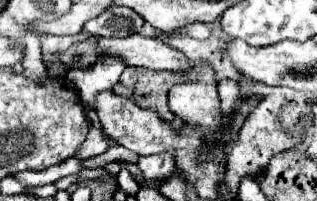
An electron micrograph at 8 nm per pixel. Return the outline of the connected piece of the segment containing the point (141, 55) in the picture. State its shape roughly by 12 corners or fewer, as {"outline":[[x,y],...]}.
{"outline":[[97,38],[127,66],[185,74],[183,52],[155,38]]}

